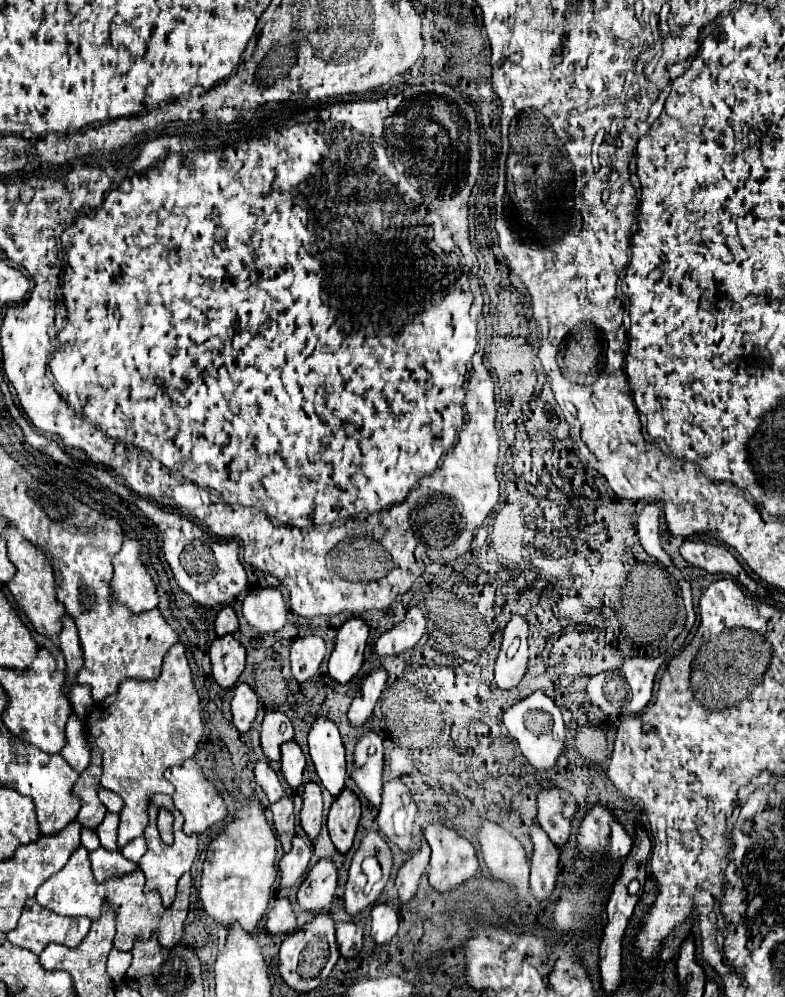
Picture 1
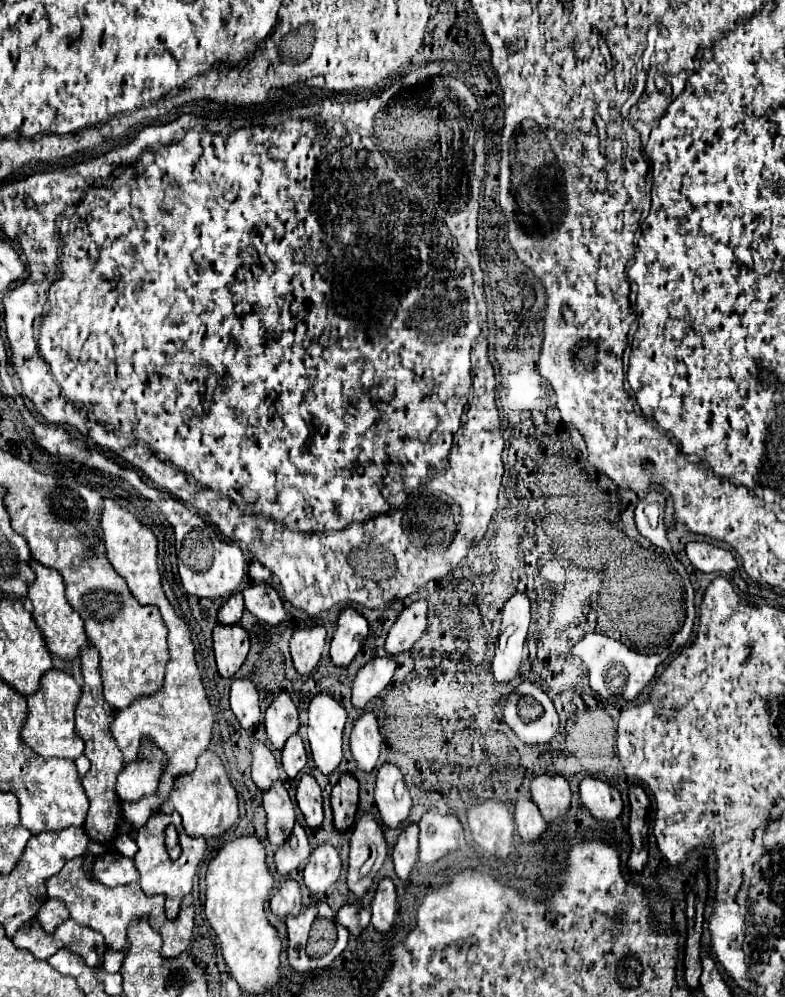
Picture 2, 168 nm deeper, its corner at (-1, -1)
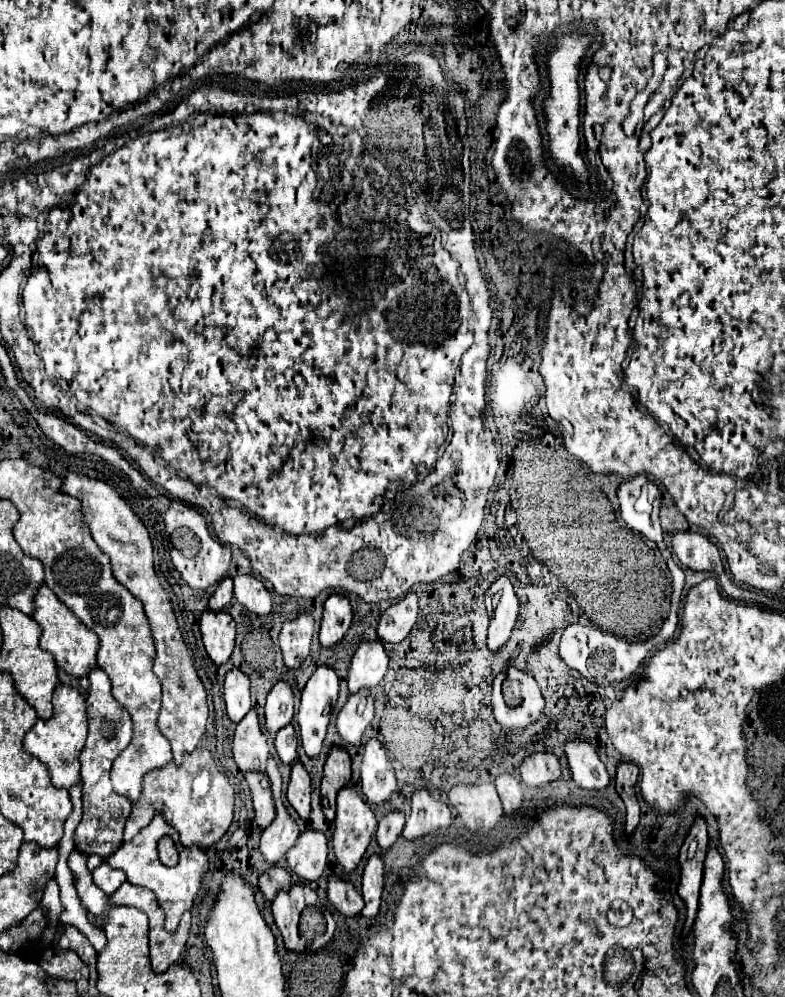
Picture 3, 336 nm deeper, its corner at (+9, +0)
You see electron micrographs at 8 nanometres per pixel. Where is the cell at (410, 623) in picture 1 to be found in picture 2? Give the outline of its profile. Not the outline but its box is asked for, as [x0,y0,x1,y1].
[386,599,428,655]

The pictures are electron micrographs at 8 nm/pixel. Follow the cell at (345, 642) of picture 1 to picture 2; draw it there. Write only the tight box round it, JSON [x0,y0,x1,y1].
[330,609,368,667]

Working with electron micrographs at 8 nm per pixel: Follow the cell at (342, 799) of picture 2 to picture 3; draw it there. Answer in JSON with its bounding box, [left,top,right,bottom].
[320,746,350,822]

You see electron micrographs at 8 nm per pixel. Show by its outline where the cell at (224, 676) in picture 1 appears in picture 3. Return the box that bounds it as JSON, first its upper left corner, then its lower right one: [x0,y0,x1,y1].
[200,610,234,666]

